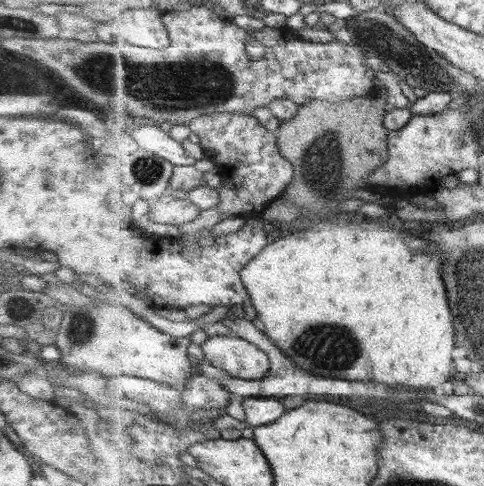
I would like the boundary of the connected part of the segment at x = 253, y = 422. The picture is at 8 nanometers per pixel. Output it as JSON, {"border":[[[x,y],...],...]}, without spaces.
{"border":[[[278,398],[245,399],[243,406],[243,413],[246,415],[244,424],[249,428],[273,424],[286,413],[285,406]]]}

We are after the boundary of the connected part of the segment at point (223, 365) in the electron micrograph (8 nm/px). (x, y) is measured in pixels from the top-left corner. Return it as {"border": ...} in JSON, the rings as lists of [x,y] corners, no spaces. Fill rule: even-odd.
{"border":[[[237,334],[207,337],[207,340],[201,346],[204,359],[213,364],[217,370],[227,372],[233,380],[258,381],[270,375],[271,362],[266,352],[249,342],[249,340],[238,337]]]}

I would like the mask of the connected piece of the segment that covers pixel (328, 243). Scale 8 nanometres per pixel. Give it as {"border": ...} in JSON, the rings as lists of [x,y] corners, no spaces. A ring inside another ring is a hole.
{"border":[[[359,216],[347,217],[347,224],[341,224],[341,220],[321,221],[307,228],[301,228],[301,232],[289,232],[287,236],[281,236],[276,241],[269,243],[246,267],[242,270],[242,281],[250,292],[249,302],[256,308],[255,322],[267,337],[285,352],[287,357],[295,361],[299,368],[325,377],[337,377],[351,382],[380,382],[387,386],[408,386],[411,391],[439,390],[441,384],[451,380],[453,370],[453,348],[457,339],[457,330],[453,322],[453,312],[449,306],[447,290],[441,278],[442,252],[436,248],[436,244],[430,244],[421,233],[412,229],[400,228],[381,223],[383,219],[367,218],[360,221]]]}

